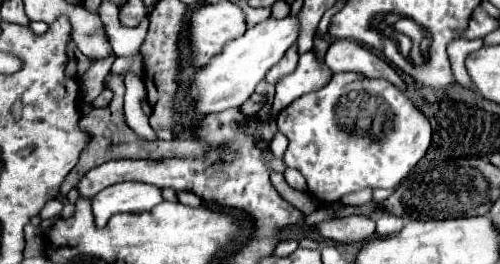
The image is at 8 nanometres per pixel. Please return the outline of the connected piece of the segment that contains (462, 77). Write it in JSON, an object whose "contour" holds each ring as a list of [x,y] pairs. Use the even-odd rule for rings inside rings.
{"contour":[[[457,38],[457,40],[449,42],[447,54],[449,54],[449,62],[451,62],[453,76],[455,76],[455,80],[457,80],[459,84],[469,86],[469,88],[473,86],[473,84],[471,84],[471,78],[469,78],[469,74],[467,74],[467,70],[465,70],[465,58],[467,58],[471,52],[479,50],[481,46],[483,46],[483,40],[481,40],[481,38],[477,38],[477,40]]]}

